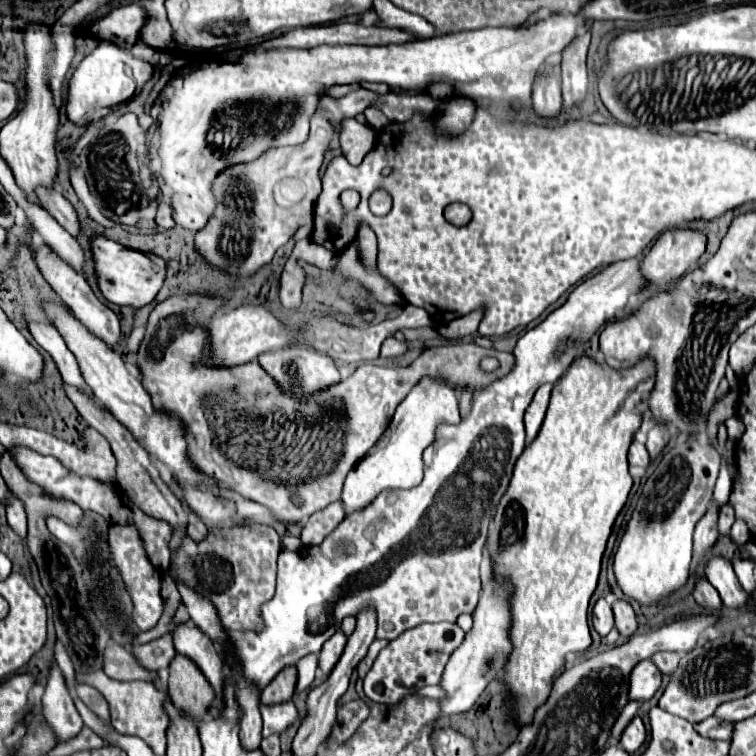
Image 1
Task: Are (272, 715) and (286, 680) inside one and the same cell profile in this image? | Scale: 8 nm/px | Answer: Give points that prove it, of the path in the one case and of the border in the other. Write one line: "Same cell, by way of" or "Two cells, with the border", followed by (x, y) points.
Two cells, with the border (261, 703), (265, 704), (266, 706), (271, 706), (280, 705), (284, 702), (291, 701)

